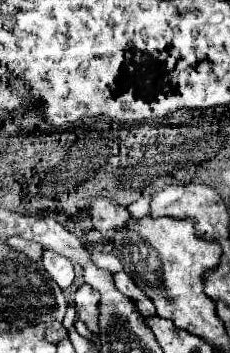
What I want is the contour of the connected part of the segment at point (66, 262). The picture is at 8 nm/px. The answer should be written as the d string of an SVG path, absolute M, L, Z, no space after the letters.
M44 251L42 255L42 265L48 271L48 275L58 283L58 287L62 291L70 289L74 285L76 273L74 273L74 265L70 259L54 253L54 251Z

